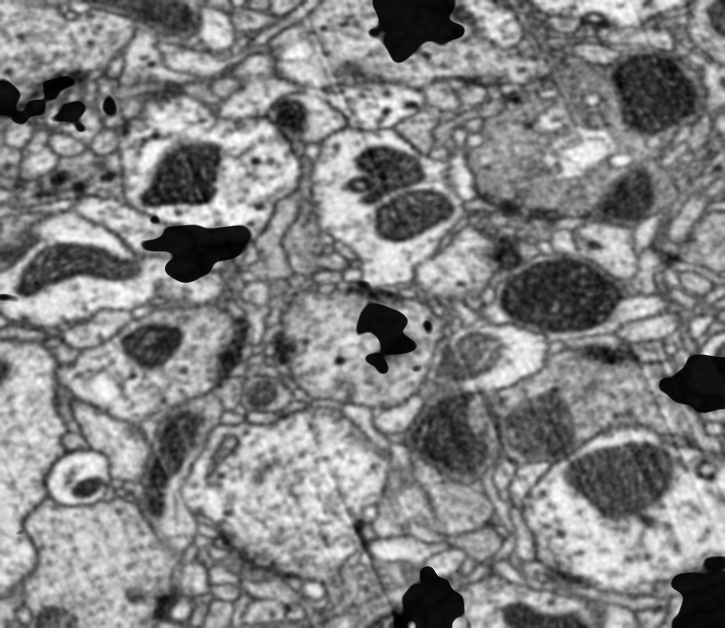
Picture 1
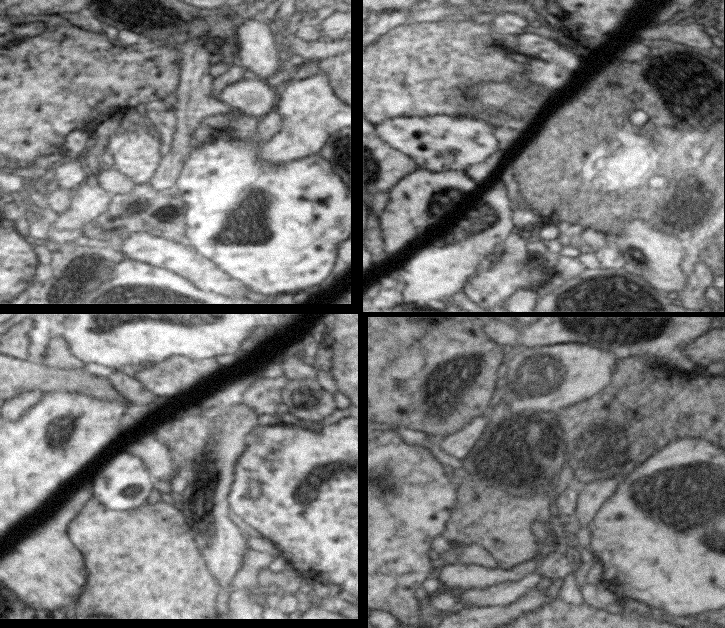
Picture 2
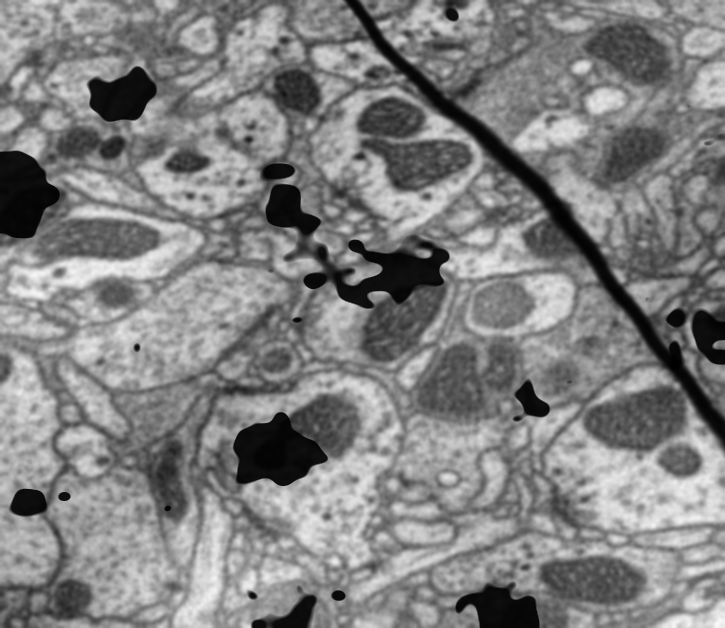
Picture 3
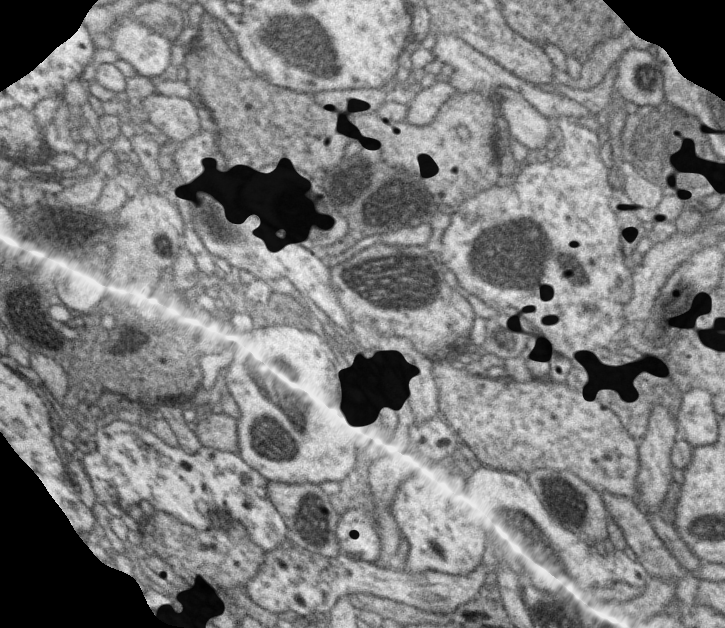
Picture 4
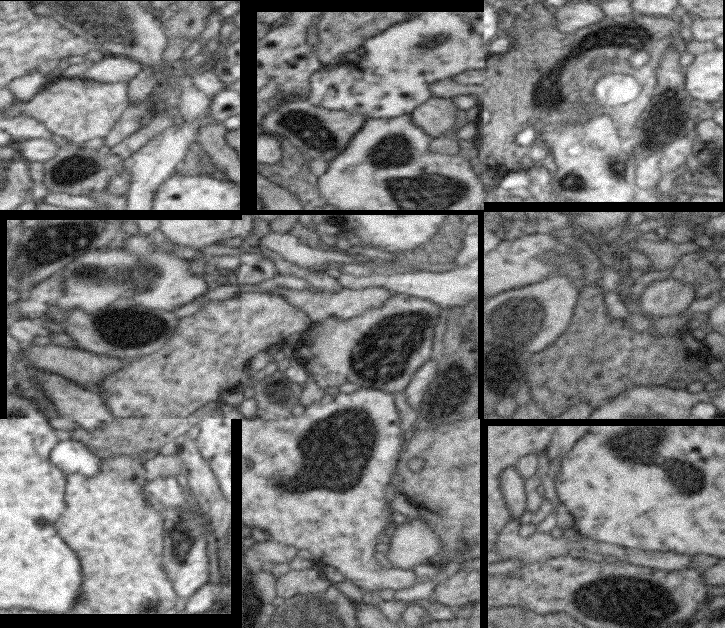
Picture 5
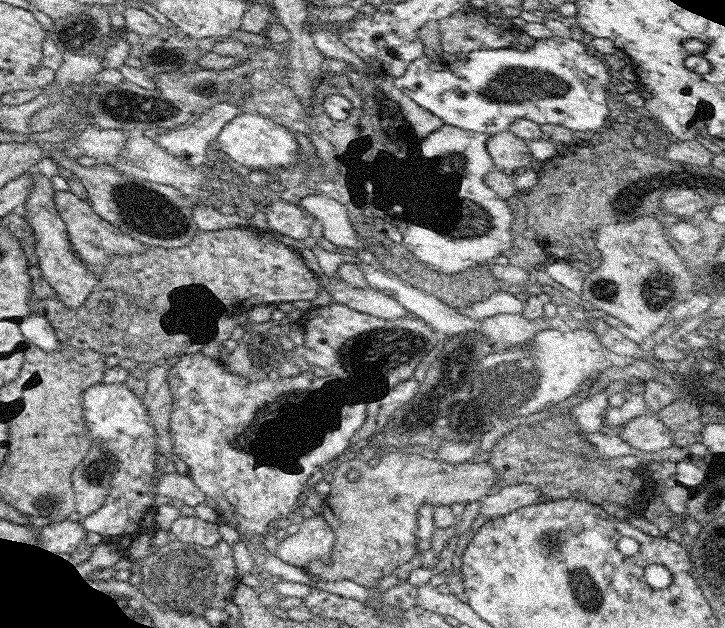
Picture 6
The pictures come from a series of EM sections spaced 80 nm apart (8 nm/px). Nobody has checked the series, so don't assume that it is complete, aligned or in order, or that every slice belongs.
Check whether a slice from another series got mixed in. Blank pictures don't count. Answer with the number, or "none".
none

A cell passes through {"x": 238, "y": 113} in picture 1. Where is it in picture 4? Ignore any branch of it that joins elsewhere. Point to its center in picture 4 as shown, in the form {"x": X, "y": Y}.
{"x": 292, "y": 578}

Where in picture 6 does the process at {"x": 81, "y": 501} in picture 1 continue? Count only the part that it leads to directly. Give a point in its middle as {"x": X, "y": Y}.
{"x": 38, "y": 332}

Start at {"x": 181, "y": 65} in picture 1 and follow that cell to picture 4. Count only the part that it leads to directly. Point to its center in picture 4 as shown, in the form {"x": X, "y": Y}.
{"x": 342, "y": 627}

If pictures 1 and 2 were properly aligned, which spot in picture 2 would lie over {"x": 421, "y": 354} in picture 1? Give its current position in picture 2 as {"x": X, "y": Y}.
{"x": 482, "y": 379}

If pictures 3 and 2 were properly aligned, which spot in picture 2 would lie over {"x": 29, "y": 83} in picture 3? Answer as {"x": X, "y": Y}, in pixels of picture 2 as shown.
{"x": 83, "y": 144}

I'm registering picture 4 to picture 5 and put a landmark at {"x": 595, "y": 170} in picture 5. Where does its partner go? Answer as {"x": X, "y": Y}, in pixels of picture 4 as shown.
{"x": 139, "y": 244}

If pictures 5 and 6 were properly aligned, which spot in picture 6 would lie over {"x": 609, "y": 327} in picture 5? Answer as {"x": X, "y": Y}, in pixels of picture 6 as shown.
{"x": 580, "y": 432}

